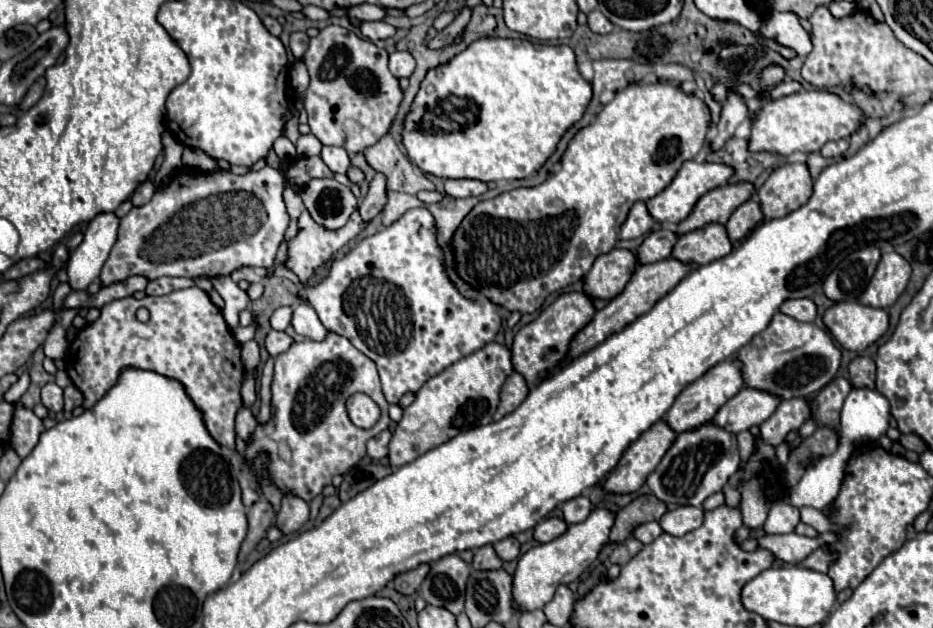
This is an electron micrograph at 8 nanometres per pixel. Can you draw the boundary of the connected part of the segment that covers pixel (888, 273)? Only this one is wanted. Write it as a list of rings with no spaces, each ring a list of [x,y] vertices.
[[[882,254],[876,274],[872,276],[872,282],[866,286],[864,294],[860,294],[858,302],[872,308],[890,308],[904,292],[910,272],[910,264],[900,254]]]

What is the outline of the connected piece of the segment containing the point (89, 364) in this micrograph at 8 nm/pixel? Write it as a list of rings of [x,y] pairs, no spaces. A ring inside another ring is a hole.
[[[192,286],[164,296],[144,296],[142,300],[128,296],[102,306],[98,320],[78,330],[64,362],[72,384],[84,396],[84,408],[92,408],[116,384],[118,372],[126,366],[176,378],[204,412],[210,436],[226,448],[236,448],[234,420],[242,408],[240,386],[244,380],[240,344],[226,326],[222,310],[212,304],[204,290]],[[140,306],[148,308],[148,322],[136,318]]]

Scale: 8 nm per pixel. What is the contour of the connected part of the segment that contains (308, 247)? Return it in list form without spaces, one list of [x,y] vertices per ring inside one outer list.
[[[304,208],[300,218],[298,218],[298,224],[300,224],[300,232],[296,234],[296,238],[290,242],[288,246],[288,258],[286,258],[286,266],[300,278],[302,284],[306,284],[314,272],[326,264],[340,248],[344,248],[350,240],[354,240],[368,224],[360,218],[360,214],[352,214],[352,218],[346,222],[346,226],[342,226],[340,230],[324,230],[324,226],[320,226],[318,222],[312,222],[312,216],[308,214],[308,210]]]

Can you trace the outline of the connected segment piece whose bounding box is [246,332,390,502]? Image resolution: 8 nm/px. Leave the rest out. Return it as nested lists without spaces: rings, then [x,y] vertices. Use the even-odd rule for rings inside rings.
[[[328,332],[324,342],[294,342],[290,350],[282,352],[274,364],[272,380],[272,420],[266,426],[256,426],[252,444],[246,450],[248,460],[260,452],[270,454],[270,478],[284,492],[298,494],[306,502],[322,492],[332,476],[344,474],[356,466],[366,454],[366,442],[386,430],[390,424],[388,402],[382,394],[376,364],[360,354],[340,334]],[[318,370],[318,390],[302,390],[308,378]],[[356,394],[368,394],[382,410],[374,428],[356,428],[346,414],[346,400]]]

